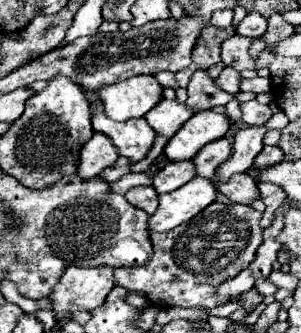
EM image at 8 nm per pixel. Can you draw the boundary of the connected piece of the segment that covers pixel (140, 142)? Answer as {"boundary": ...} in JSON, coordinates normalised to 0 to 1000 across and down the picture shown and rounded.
{"boundary":[[[319,342],[306,354],[306,378],[319,396],[352,402],[372,420],[372,432],[392,444],[392,462],[425,474],[432,486],[478,480],[518,408],[518,396],[505,396],[505,384],[478,354],[379,366],[352,342]]]}

